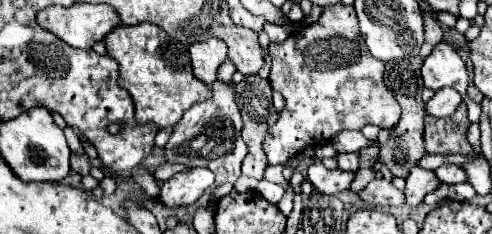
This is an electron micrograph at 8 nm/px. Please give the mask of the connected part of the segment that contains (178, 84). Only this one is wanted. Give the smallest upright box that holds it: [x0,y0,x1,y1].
[104,24,212,128]

